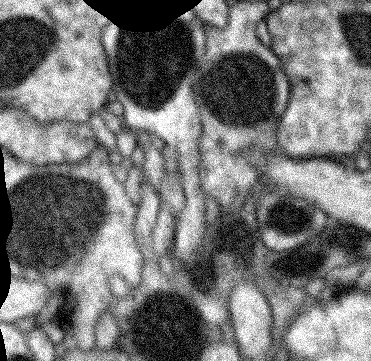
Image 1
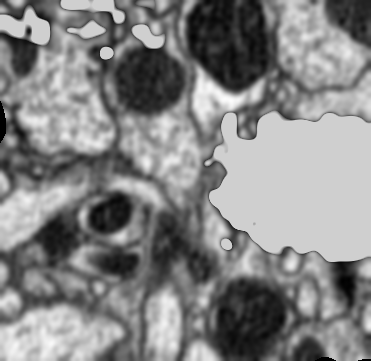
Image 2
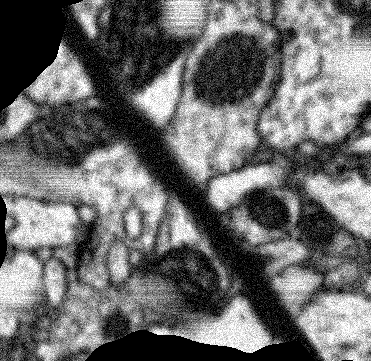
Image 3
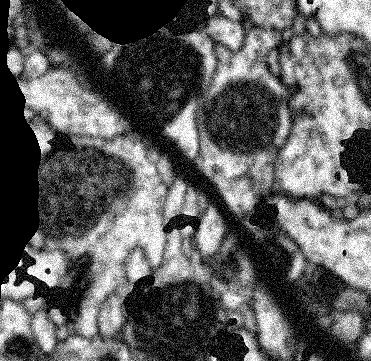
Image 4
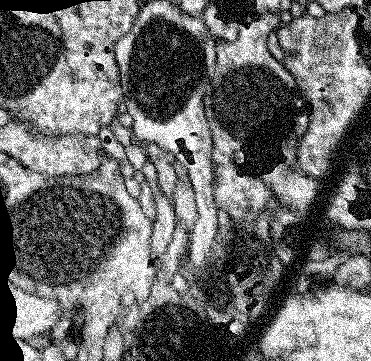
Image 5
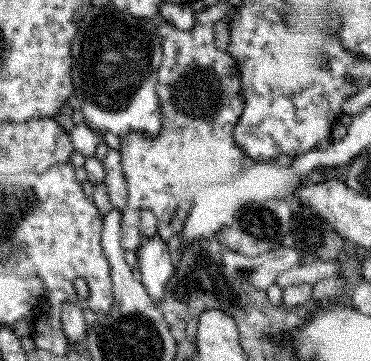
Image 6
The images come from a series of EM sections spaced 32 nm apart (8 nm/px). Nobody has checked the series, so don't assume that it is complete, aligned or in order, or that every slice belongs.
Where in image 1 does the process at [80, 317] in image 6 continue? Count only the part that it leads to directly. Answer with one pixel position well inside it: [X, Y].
[107, 334]

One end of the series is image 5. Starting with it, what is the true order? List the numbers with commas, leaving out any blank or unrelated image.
5, 1, 4, 2, 3, 6

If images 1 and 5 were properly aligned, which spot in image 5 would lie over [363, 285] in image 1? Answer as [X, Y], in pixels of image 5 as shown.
[341, 281]

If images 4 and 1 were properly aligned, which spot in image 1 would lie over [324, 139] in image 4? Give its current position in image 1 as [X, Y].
[323, 104]

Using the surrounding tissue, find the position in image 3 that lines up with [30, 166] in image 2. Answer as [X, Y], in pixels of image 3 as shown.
[350, 153]

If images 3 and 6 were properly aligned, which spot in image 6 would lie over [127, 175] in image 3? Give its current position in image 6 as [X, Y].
[62, 249]

